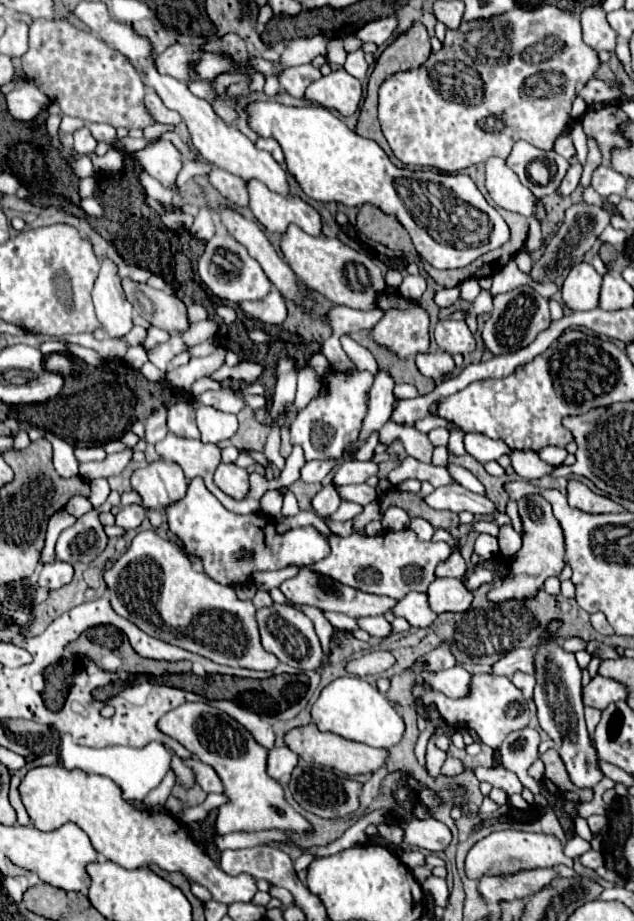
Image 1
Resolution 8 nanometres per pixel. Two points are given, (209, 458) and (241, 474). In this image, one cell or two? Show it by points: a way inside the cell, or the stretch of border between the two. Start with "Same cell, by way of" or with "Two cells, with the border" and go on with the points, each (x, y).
Two cells, with the border (222, 462), (214, 474), (215, 485), (223, 493), (236, 500)

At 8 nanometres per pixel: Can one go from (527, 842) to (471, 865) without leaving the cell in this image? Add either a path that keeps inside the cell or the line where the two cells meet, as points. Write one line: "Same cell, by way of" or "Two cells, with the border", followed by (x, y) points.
Same cell, by way of (500, 854)

